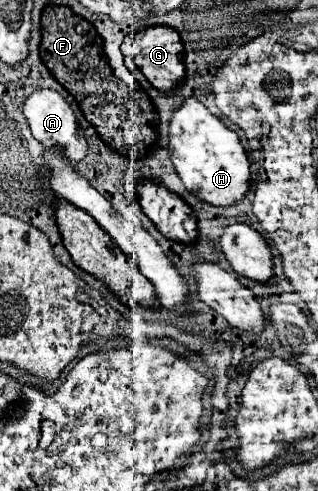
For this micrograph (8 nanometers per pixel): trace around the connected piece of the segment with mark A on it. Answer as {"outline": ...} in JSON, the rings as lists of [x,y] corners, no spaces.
{"outline":[[[36,89],[26,101],[24,101],[24,117],[32,129],[32,135],[44,145],[62,145],[66,157],[72,163],[78,163],[84,155],[86,155],[86,139],[82,129],[76,123],[76,117],[68,105],[68,101],[58,95],[58,91],[54,89]]]}

